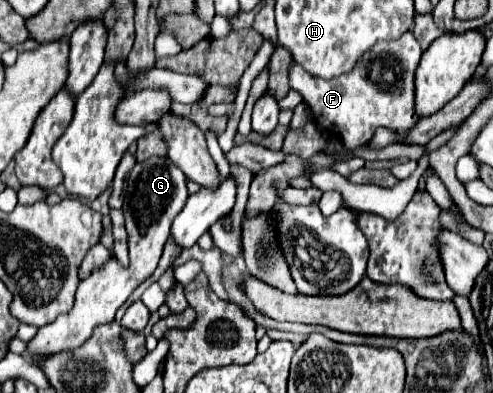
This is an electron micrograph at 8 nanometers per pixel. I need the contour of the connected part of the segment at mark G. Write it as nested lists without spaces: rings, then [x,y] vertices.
[[[150,157],[132,167],[126,181],[124,205],[122,205],[122,211],[126,217],[126,231],[128,231],[130,265],[124,267],[120,261],[112,259],[112,261],[106,261],[106,265],[92,269],[92,273],[78,285],[74,309],[66,315],[60,315],[54,323],[40,327],[38,335],[28,343],[26,355],[30,363],[42,361],[46,355],[52,355],[58,351],[76,349],[92,335],[92,329],[96,325],[102,325],[114,319],[116,311],[126,303],[132,291],[154,273],[158,259],[162,255],[162,249],[170,237],[170,225],[186,205],[186,199],[188,199],[186,177],[168,157]]]

